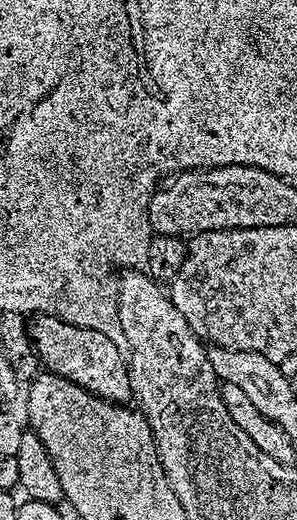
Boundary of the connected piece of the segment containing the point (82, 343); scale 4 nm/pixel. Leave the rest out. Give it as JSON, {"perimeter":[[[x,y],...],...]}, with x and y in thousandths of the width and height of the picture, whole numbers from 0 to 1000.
{"perimeter":[[[125,604],[94,617],[94,640],[121,685],[162,713],[279,742],[279,750],[316,754],[354,769],[377,769],[387,777],[421,777],[431,762],[451,760],[424,679],[387,665],[374,650],[333,642],[333,635],[293,635],[229,623],[195,608]]]}

